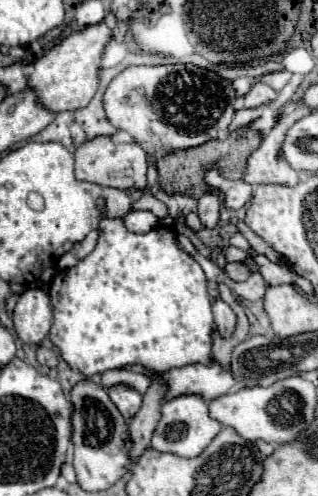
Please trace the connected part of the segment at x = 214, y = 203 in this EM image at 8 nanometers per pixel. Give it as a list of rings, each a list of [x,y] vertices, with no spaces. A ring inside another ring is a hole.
[[[209,191],[199,199],[199,219],[203,227],[213,229],[219,223],[219,209],[221,209],[221,193]]]

